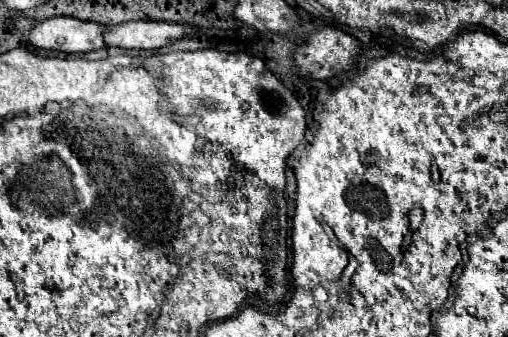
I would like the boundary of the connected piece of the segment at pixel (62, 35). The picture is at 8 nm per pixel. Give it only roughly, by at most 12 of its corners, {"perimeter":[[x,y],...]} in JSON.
{"perimeter":[[56,16],[30,28],[44,50],[90,52],[104,46],[104,26]]}

